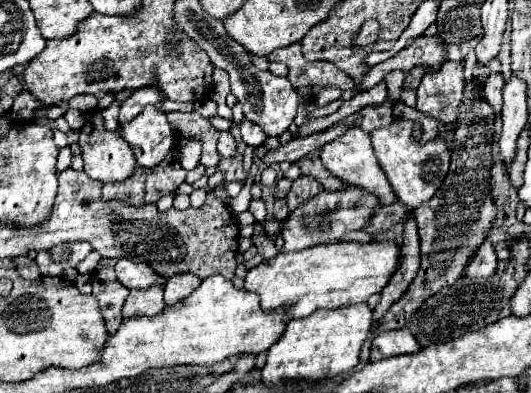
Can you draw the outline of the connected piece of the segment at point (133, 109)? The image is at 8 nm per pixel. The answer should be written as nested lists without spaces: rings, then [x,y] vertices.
[[[149,86],[149,88],[139,88],[139,90],[135,90],[135,92],[121,104],[119,124],[127,124],[129,120],[133,120],[133,118],[145,108],[145,104],[159,104],[161,100],[163,100],[163,92],[157,90],[157,86]]]

